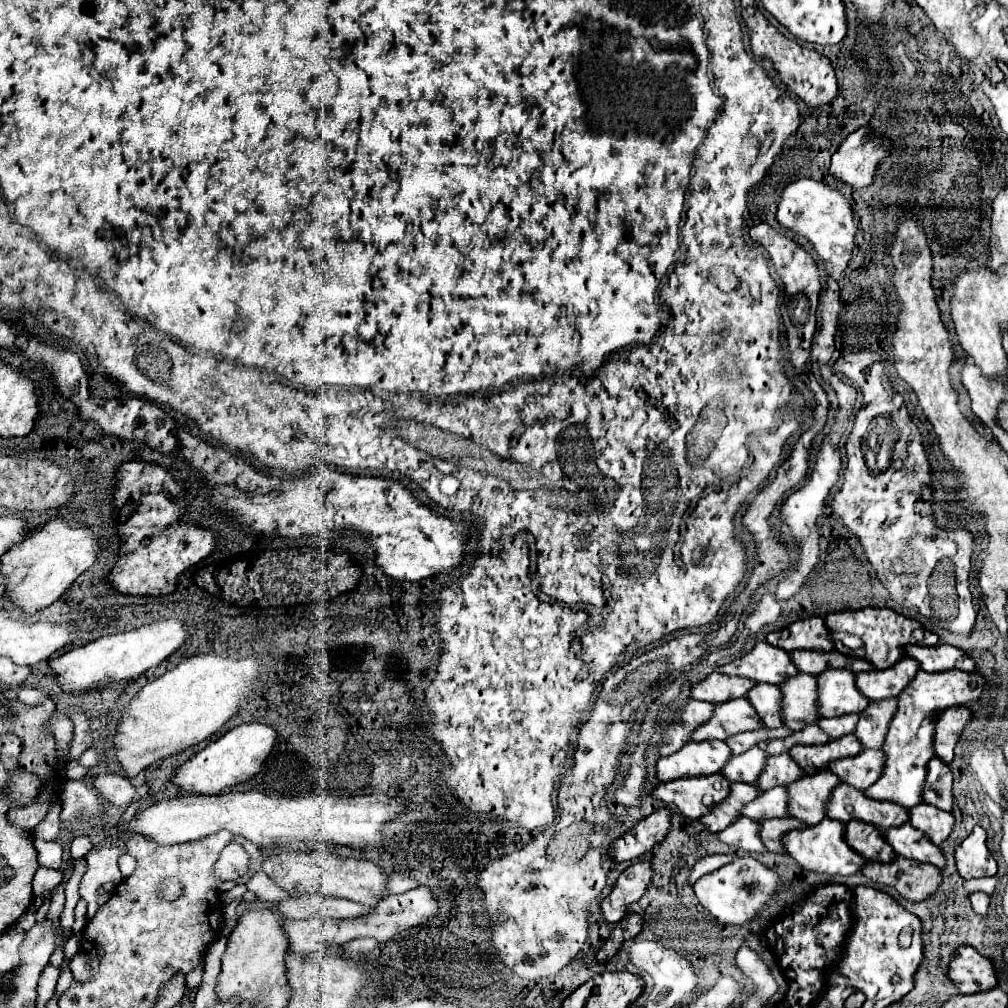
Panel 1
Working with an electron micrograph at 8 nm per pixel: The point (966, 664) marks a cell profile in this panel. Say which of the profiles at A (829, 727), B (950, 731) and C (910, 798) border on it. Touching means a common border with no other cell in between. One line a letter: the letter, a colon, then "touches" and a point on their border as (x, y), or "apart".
A: apart
B: apart
C: touches (947, 670)

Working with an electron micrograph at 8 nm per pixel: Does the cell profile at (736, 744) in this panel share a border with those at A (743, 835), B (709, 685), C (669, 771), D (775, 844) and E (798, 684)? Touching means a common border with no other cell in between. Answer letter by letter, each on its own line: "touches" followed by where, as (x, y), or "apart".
A: apart
B: apart
C: touches (729, 747)
D: apart
E: touches (788, 727)

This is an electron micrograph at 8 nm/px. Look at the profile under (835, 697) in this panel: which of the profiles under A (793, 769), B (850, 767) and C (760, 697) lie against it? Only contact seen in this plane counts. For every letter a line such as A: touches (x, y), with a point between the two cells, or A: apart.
A: apart
B: apart
C: apart

